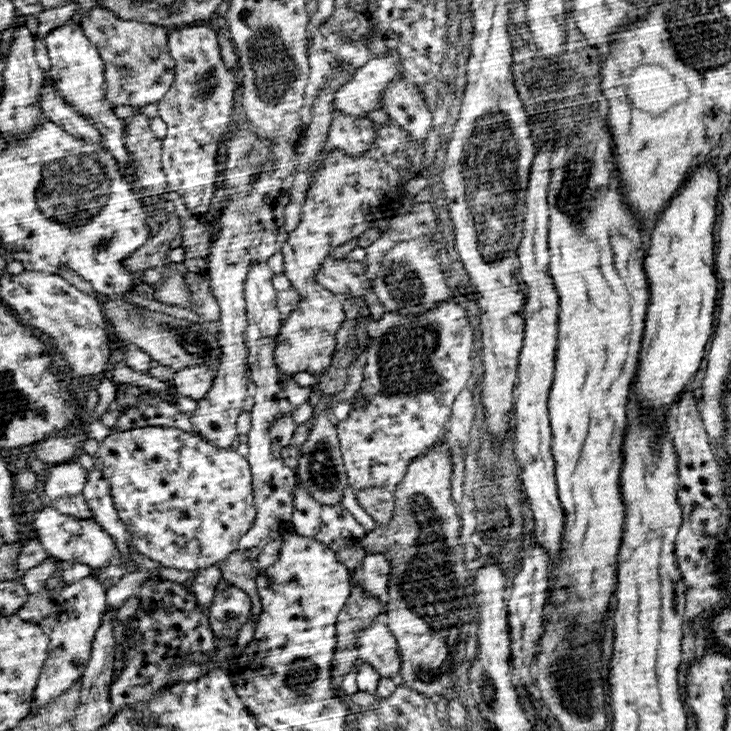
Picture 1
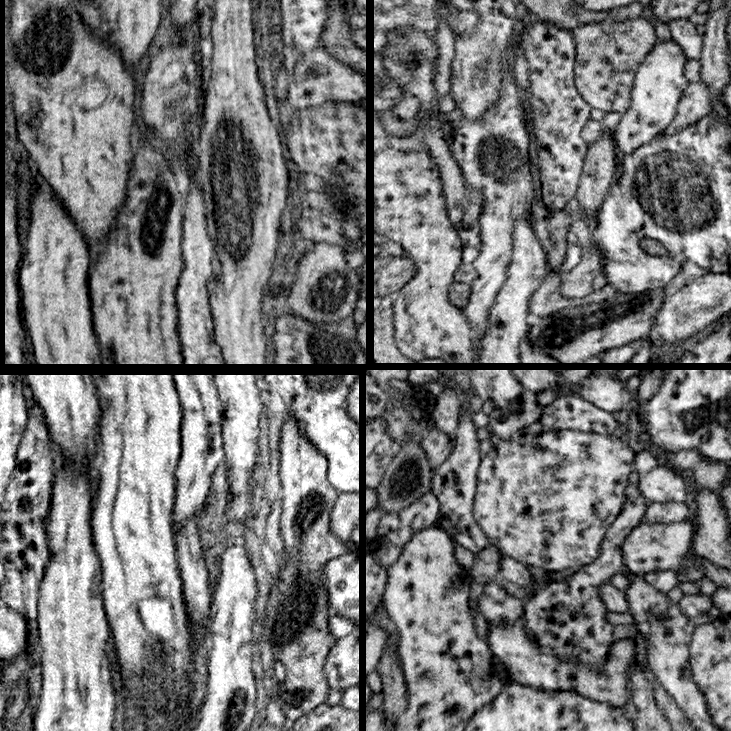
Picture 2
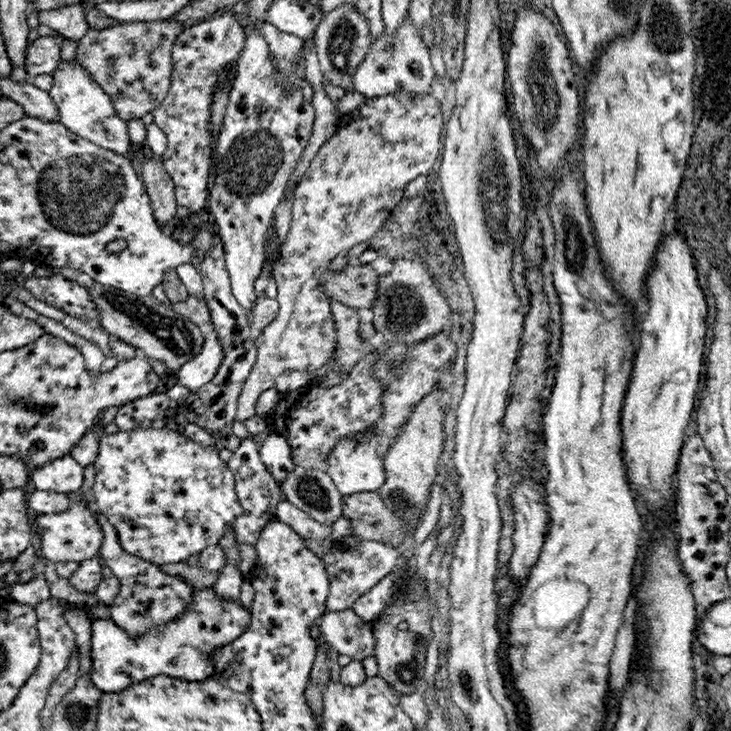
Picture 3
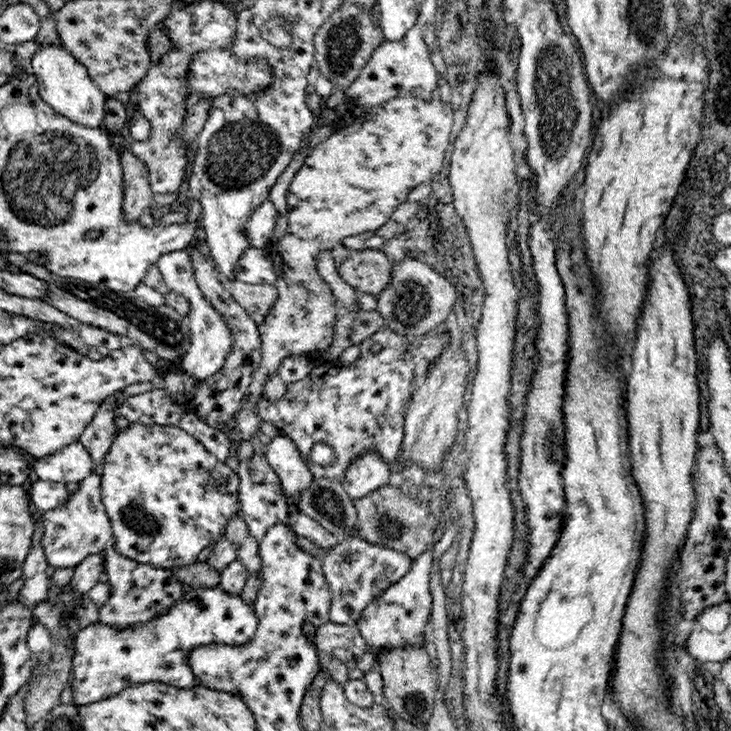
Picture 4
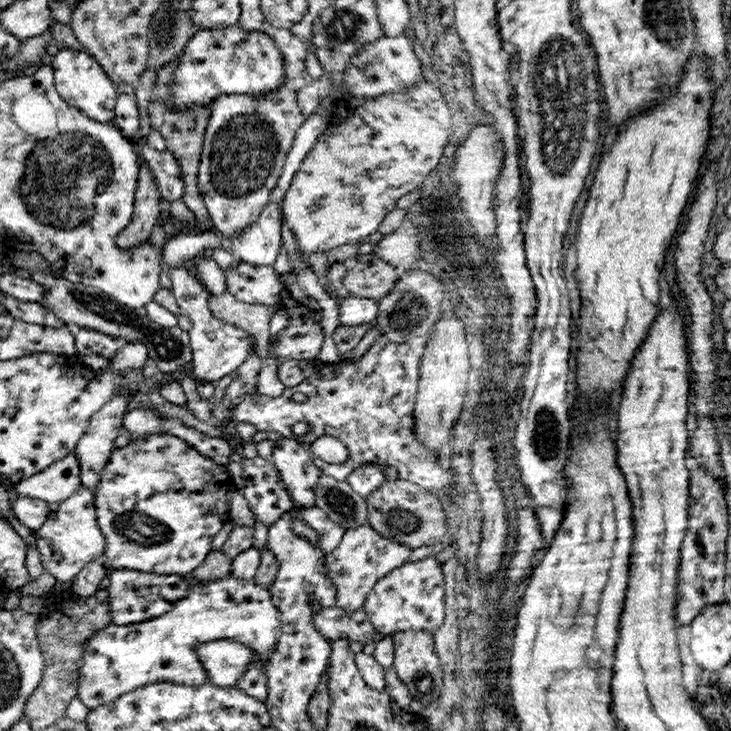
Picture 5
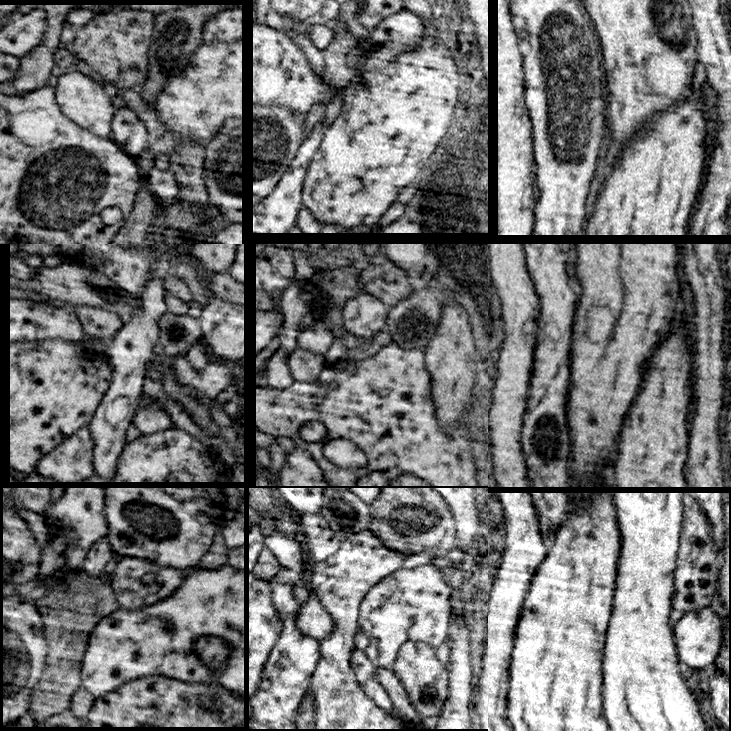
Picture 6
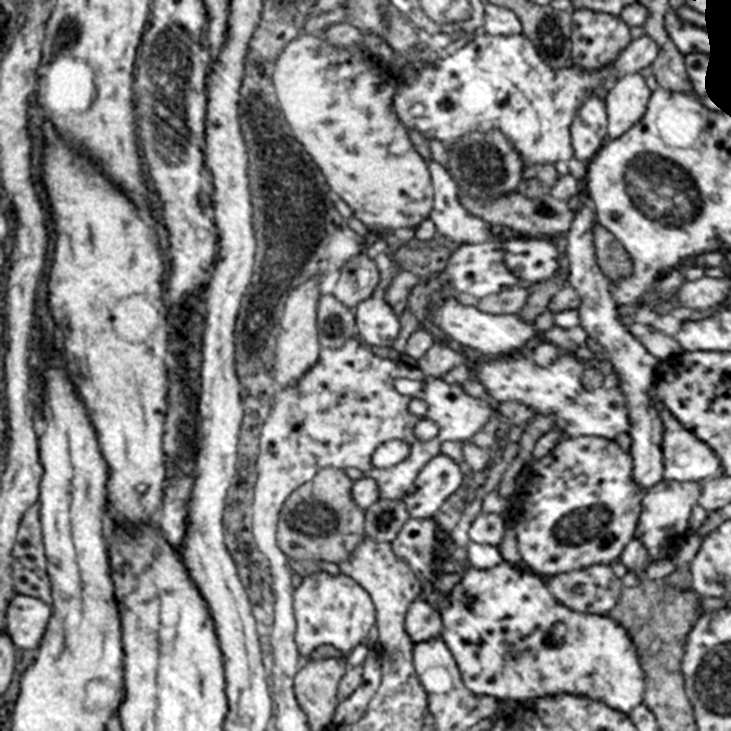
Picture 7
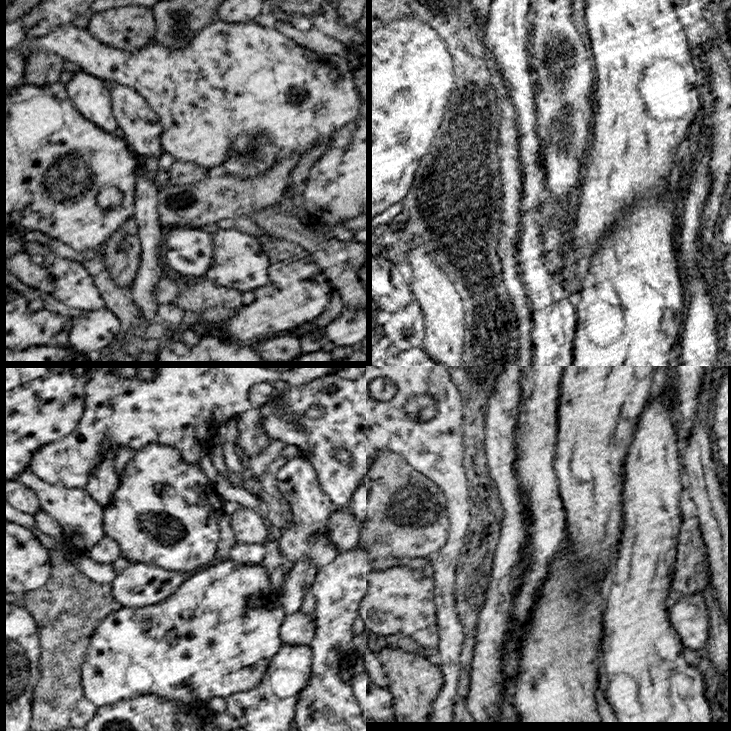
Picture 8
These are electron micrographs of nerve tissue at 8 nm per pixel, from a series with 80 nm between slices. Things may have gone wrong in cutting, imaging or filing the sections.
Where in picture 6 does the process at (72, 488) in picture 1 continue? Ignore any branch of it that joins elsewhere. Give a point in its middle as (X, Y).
(72, 461)

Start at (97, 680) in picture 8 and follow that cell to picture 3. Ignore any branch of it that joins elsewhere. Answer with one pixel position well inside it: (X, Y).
(182, 650)

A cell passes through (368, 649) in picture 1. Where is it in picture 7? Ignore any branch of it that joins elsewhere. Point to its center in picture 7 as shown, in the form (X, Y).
(421, 622)

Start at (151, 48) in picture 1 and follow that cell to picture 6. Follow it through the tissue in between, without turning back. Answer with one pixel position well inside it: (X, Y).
(116, 43)

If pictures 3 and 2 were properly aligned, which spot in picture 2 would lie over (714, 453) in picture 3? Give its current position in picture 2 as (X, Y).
(13, 449)

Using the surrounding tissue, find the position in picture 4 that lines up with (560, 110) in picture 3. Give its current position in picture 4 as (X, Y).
(572, 122)

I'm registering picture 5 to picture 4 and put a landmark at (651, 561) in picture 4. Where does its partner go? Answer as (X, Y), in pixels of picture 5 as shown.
(647, 552)

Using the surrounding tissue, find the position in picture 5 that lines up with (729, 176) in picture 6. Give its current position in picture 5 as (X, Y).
(711, 195)

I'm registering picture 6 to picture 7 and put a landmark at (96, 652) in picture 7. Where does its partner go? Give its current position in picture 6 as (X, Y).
(627, 668)

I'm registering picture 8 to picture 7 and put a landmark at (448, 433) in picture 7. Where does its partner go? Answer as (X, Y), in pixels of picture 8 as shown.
(285, 437)

